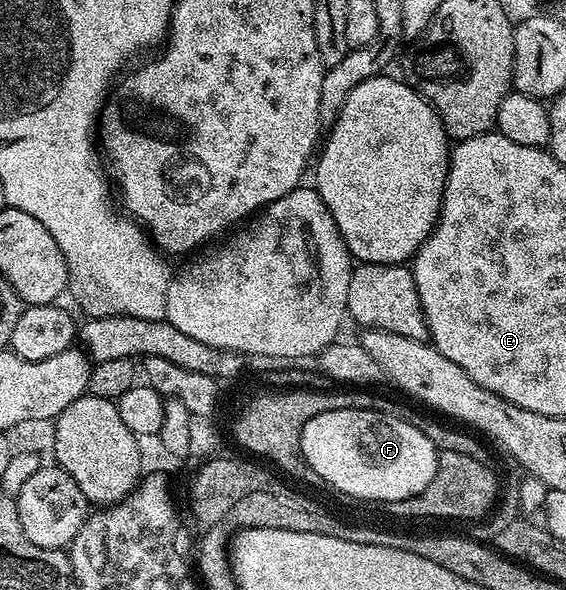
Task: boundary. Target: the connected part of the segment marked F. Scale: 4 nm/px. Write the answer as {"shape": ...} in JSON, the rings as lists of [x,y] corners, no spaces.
{"shape":[[[337,410],[328,411],[323,415],[316,415],[309,422],[305,423],[304,429],[300,433],[301,451],[313,471],[317,471],[320,482],[325,486],[332,485],[339,493],[344,493],[347,497],[356,497],[359,501],[384,501],[390,503],[393,501],[404,501],[410,497],[416,497],[433,480],[433,475],[437,471],[439,462],[439,453],[435,445],[420,431],[418,424],[403,420],[402,416],[391,416],[389,414],[379,413],[376,410]]]}

